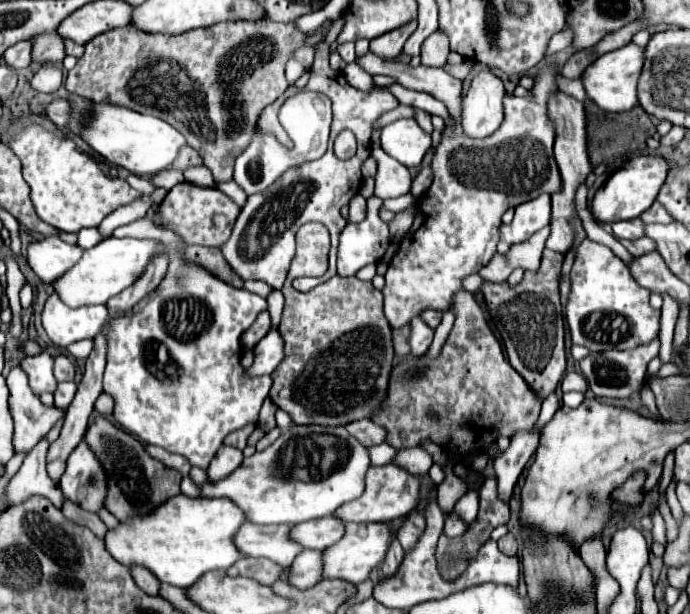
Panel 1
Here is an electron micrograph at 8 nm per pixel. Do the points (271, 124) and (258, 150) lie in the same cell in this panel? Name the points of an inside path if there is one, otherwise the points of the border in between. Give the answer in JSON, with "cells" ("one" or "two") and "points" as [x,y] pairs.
{"cells":"two","points":[[258,125],[261,131],[265,133],[272,133],[284,146],[287,146],[289,149]]}

